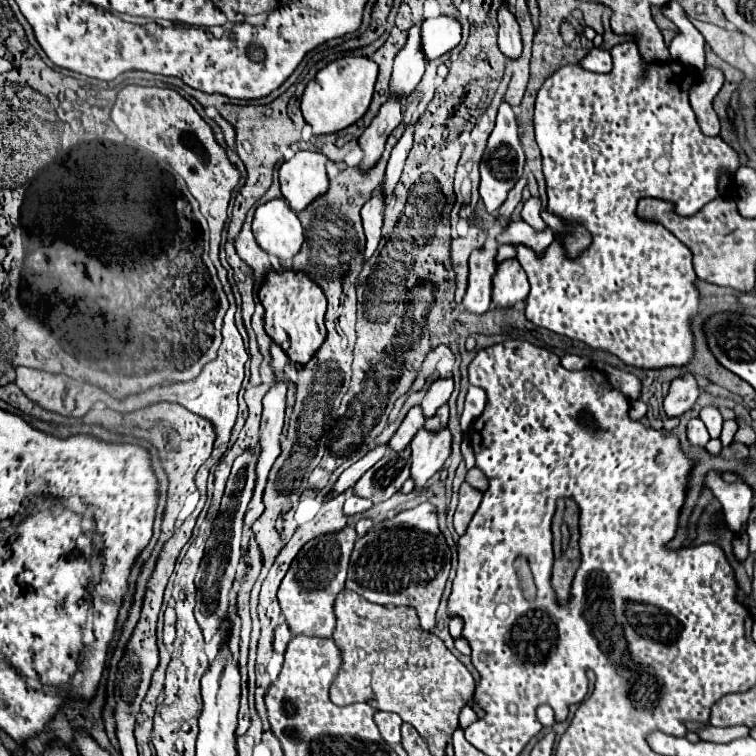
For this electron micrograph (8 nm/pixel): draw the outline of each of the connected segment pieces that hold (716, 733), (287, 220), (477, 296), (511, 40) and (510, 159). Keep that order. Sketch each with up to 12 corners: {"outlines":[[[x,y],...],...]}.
{"outlines":[[[703,727],[699,737],[713,743],[731,743],[749,737],[747,727]],[[283,199],[255,209],[253,235],[263,251],[293,259],[305,241]],[[495,249],[475,251],[463,309],[475,315],[491,305]],[[509,5],[499,7],[499,49],[521,55],[521,33]],[[499,105],[479,171],[489,213],[523,175],[525,153],[511,105]]]}

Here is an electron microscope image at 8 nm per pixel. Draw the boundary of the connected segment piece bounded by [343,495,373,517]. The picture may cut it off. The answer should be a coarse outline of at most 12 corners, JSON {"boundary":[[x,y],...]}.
{"boundary":[[355,495],[345,501],[345,515],[357,515],[373,507]]}

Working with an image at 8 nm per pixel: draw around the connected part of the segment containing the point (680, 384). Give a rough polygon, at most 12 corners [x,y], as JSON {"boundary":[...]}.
{"boundary":[[693,375],[671,381],[665,397],[669,417],[689,411],[699,397]]}

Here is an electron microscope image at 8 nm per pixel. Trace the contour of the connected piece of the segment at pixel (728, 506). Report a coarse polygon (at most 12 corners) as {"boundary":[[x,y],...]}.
{"boundary":[[719,471],[705,485],[719,499],[729,529],[743,533],[753,489],[725,483]]}

